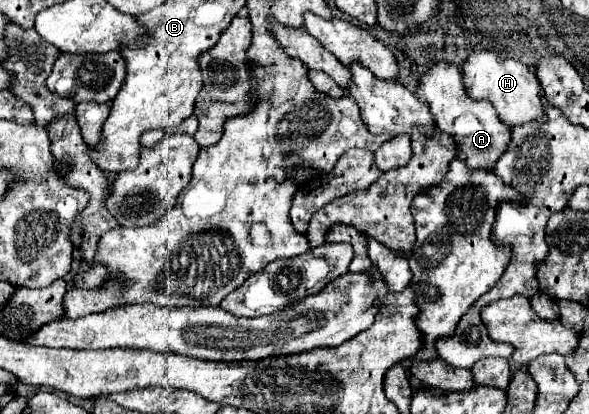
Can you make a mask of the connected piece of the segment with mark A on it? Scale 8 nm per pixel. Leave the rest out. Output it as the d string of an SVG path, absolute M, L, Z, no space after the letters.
M437 61L429 69L431 71L427 71L427 75L423 75L419 81L417 97L429 105L437 129L449 133L455 139L457 153L467 161L471 169L493 171L511 141L511 129L497 119L497 113L489 101L475 101L469 97L461 71L453 63Z

